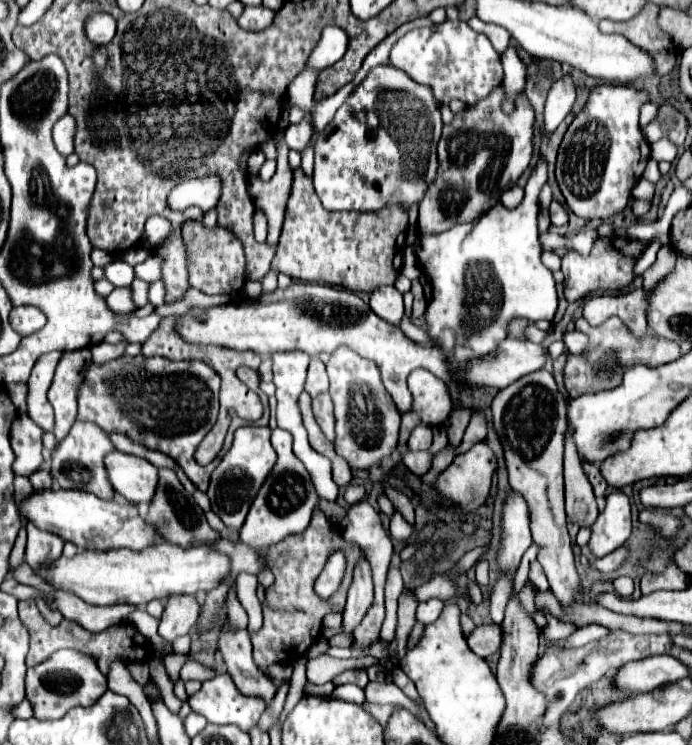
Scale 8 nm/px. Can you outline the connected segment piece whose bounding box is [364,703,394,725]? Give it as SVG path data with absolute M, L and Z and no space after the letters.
M364 703L364 709L366 709L372 717L376 717L376 721L378 721L380 725L386 725L388 717L390 717L392 711L394 711L394 707L390 707L390 705L370 705L370 703Z

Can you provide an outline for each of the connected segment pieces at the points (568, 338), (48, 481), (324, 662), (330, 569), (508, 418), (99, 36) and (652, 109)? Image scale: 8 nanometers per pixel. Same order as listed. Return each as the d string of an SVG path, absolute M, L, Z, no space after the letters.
M566 331L562 341L564 341L564 345L568 347L568 351L574 353L574 355L580 355L580 353L588 347L588 339L586 339L586 335L582 335L580 331Z
M40 469L40 471L32 473L30 483L32 483L34 491L40 491L40 489L50 489L50 487L52 487L52 475L50 475L50 471L42 471L42 469Z
M320 655L308 661L308 681L322 685L344 673L346 669L356 669L360 665L370 665L370 659L334 659L330 655Z
M340 551L330 555L330 559L324 565L324 571L316 579L316 593L320 597L330 597L338 589L338 585L342 581L342 575L344 575L344 569L346 569L344 555Z
M540 369L498 391L492 401L492 421L504 445L510 485L528 501L528 513L532 513L532 535L534 543L540 547L536 559L560 603L574 603L574 593L582 585L574 567L564 513L562 451L566 431L566 397L558 391L552 373Z
M94 13L86 21L86 35L90 41L112 41L112 35L116 33L116 19L112 15Z
M656 103L642 105L642 109L640 109L640 127L652 123L656 117L658 117L658 105Z

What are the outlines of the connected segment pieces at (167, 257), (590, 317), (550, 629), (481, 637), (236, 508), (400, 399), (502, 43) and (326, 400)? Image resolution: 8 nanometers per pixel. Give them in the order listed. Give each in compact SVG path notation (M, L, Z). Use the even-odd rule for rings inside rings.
M172 230L172 237L168 237L164 243L160 243L158 253L164 255L164 275L162 281L166 285L166 303L172 303L180 299L186 289L190 287L188 283L187 270L187 250L181 233Z
M644 289L620 295L594 295L585 303L582 315L590 325L600 325L608 317L618 315L636 337L642 337L648 331L646 305L648 299Z
M544 613L544 617L548 619L548 625L542 629L542 633L546 637L546 643L560 643L560 641L564 641L568 635L572 635L576 631L576 625L562 623L556 617L552 617L550 613Z
M482 625L476 627L468 637L468 647L478 655L478 657L488 657L502 645L502 627L500 625Z
M240 427L234 435L234 443L230 451L222 457L220 465L212 473L208 497L212 503L212 511L226 523L228 529L240 529L244 517L268 473L276 465L276 451L270 445L270 427Z
M292 283L286 289L276 289L258 299L244 299L240 303L226 303L206 309L206 319L198 321L186 313L176 317L178 335L194 345L220 345L236 351L256 351L272 355L276 351L304 351L308 355L332 353L338 347L348 347L360 357L378 363L386 391L392 395L400 413L412 407L412 395L407 378L416 367L428 369L442 381L454 383L452 367L440 347L418 345L410 341L400 327L380 319L368 303L344 287L322 283Z
M472 17L472 19L468 21L468 25L470 25L476 33L484 33L500 53L506 51L508 41L510 41L510 33L508 33L504 27L492 25L492 23L484 23L484 21L480 21L478 17Z
M320 393L318 397L312 399L312 409L314 409L314 417L320 425L320 429L324 431L324 435L334 441L334 413L332 413L332 399L328 393Z

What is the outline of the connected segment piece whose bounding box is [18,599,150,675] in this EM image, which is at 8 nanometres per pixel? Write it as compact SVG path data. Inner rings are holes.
M34 599L18 601L18 613L20 613L20 621L24 623L24 627L30 633L30 651L28 651L28 657L26 657L28 667L34 667L34 665L46 661L58 649L74 649L74 651L80 651L80 653L86 653L86 655L94 655L100 671L104 675L108 675L108 669L110 669L112 661L124 661L124 663L146 661L146 657L144 657L146 651L150 655L150 645L144 641L144 635L136 629L134 623L120 623L120 625L108 627L108 629L98 631L98 633L92 633L78 623L72 623L72 629L64 629L64 625L52 627L40 615Z

